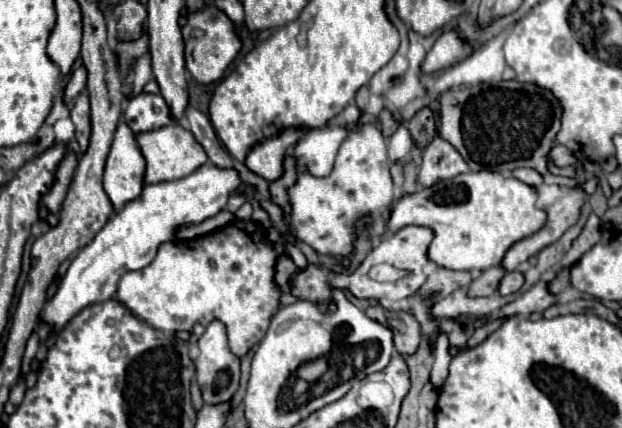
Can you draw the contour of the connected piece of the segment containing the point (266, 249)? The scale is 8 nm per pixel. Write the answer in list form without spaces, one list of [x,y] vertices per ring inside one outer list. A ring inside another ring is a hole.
[[[233,220],[211,236],[161,244],[149,266],[135,270],[137,274],[121,276],[115,298],[145,324],[163,332],[189,332],[195,322],[207,326],[211,320],[221,320],[227,326],[233,354],[243,358],[249,348],[261,342],[273,314],[279,310],[273,272],[275,260],[283,252],[281,242],[271,244],[267,240],[267,230],[261,224]]]

